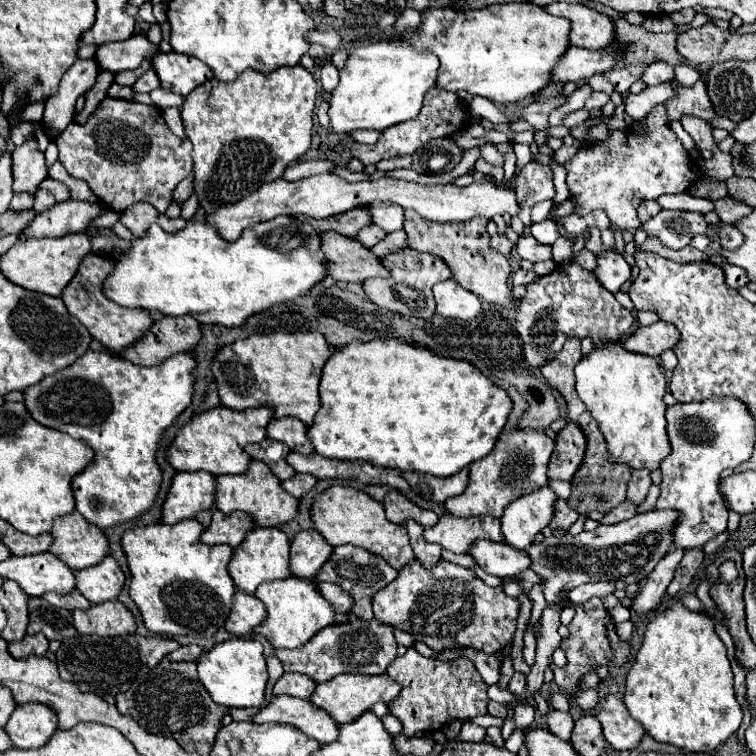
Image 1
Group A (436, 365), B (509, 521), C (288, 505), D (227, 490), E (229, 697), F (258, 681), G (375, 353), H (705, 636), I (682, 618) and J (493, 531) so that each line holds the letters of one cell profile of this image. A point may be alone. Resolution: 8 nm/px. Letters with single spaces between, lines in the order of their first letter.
A G
B
C D
E F
H I
J

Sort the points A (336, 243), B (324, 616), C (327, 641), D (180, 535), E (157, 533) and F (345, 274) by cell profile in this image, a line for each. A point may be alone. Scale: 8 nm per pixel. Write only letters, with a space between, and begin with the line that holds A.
A F
B
C
D E

